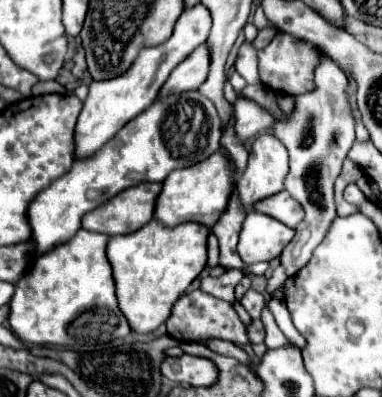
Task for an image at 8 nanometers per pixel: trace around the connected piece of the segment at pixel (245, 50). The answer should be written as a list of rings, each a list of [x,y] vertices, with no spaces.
[[[244,41],[238,49],[238,57],[236,57],[236,71],[246,79],[248,85],[256,85],[260,83],[260,77],[258,77],[258,59],[256,59],[256,47],[250,43],[250,41]]]

